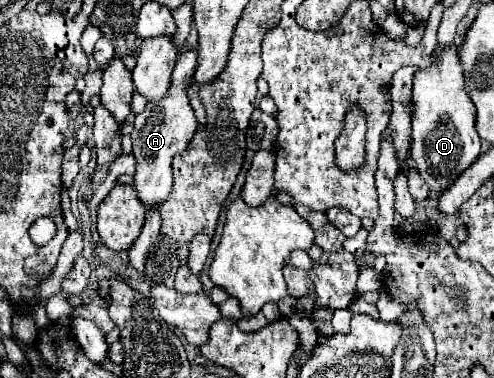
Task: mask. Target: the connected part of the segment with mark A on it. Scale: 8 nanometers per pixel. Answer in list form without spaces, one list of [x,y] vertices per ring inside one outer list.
[[[196,49],[188,53],[180,53],[174,73],[172,73],[172,85],[168,91],[168,97],[162,97],[158,101],[152,101],[146,105],[146,109],[136,115],[134,129],[130,133],[132,137],[132,155],[136,159],[136,173],[134,173],[134,187],[144,203],[146,209],[160,207],[166,197],[172,191],[172,157],[176,153],[182,153],[192,139],[196,131],[196,117],[188,103],[186,87],[192,83],[192,75],[196,69]]]

